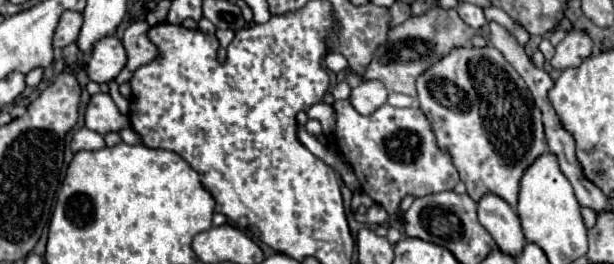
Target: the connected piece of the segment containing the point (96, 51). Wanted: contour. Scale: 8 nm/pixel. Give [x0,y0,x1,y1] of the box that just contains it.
[85,36,127,84]

